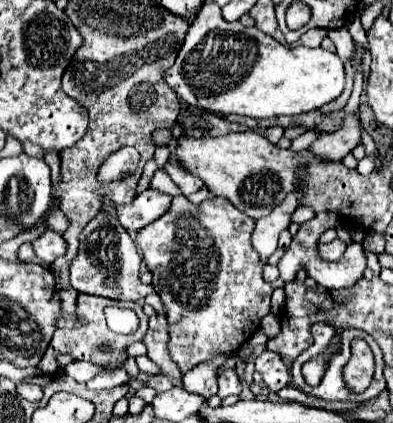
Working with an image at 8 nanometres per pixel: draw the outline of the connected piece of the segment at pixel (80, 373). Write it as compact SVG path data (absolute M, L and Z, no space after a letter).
M75 360L66 366L63 366L65 374L74 378L80 383L87 383L90 379L103 371L111 371L111 369L102 369L90 362Z

